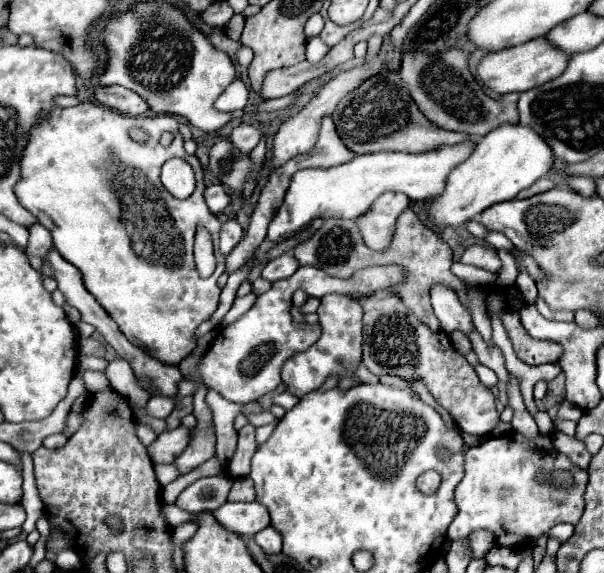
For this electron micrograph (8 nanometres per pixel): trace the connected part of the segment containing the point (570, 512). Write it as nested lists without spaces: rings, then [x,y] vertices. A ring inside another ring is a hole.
[[[512,432],[512,440],[506,436],[486,438],[480,446],[466,450],[466,474],[464,474],[464,480],[455,489],[458,514],[448,528],[448,540],[454,542],[454,540],[464,538],[476,530],[488,530],[496,536],[496,542],[500,546],[506,546],[506,548],[516,548],[522,540],[524,540],[524,544],[532,544],[536,538],[540,538],[542,534],[546,534],[552,526],[556,526],[560,522],[568,522],[574,526],[578,524],[578,520],[584,512],[584,488],[586,488],[586,484],[588,484],[588,470],[578,468],[576,464],[570,462],[568,456],[560,454],[554,448],[550,434],[538,434],[536,438],[528,438],[524,434]],[[542,466],[546,470],[570,470],[574,476],[574,482],[576,482],[574,490],[552,490],[552,488],[538,484],[534,476]]]

